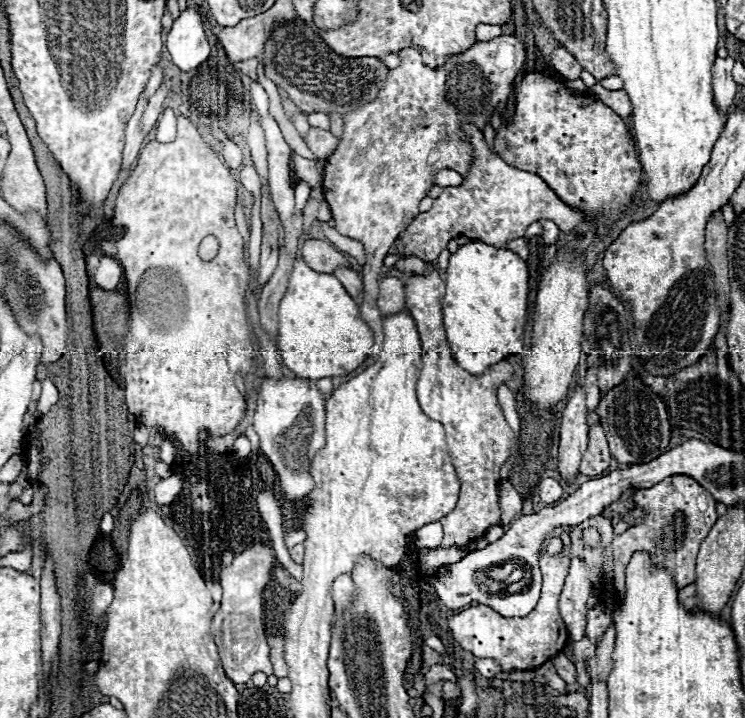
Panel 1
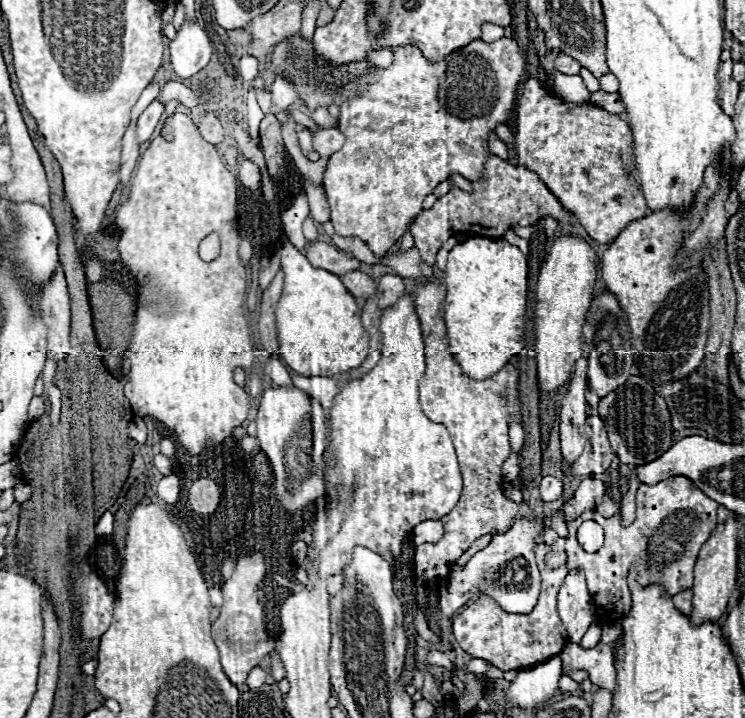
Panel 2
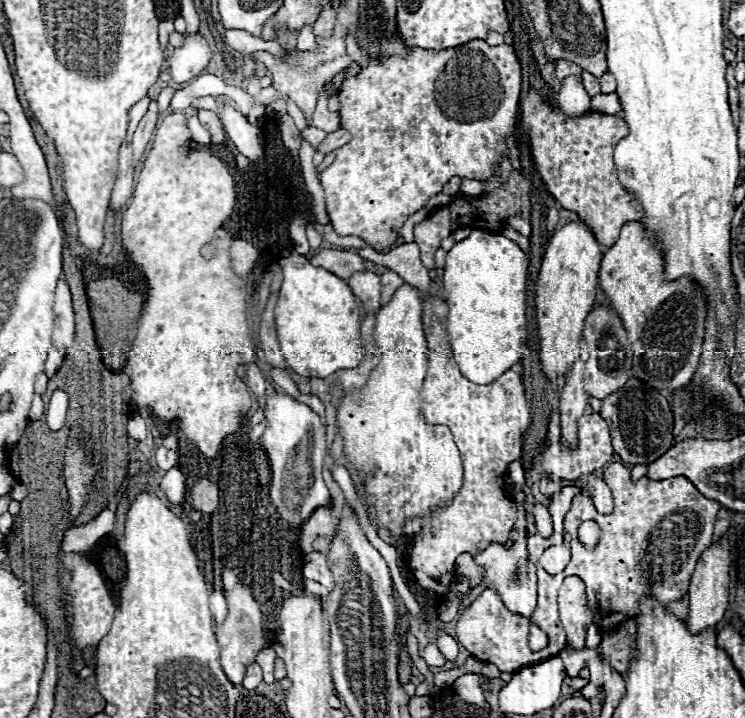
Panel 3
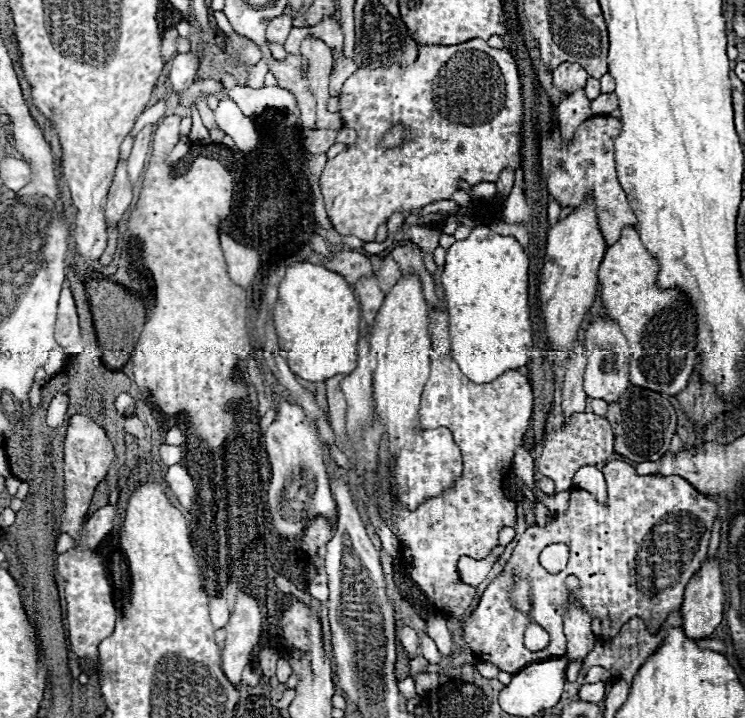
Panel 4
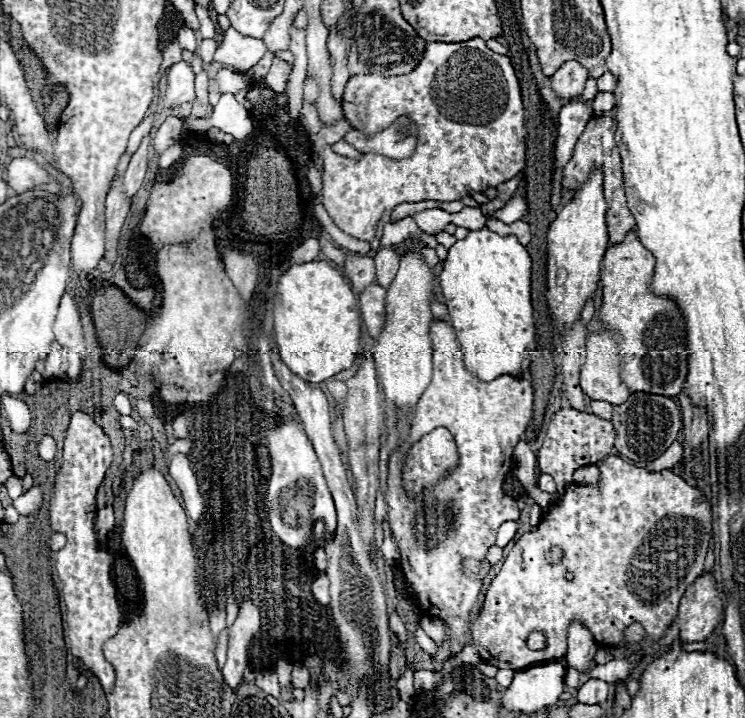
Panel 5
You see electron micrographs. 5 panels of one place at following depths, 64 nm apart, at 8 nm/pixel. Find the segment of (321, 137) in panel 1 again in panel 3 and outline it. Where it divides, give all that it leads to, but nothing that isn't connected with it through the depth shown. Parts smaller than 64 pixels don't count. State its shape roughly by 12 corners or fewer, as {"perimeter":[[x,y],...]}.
{"perimeter":[[344,128],[330,132],[318,152],[328,154],[350,142],[350,132]]}

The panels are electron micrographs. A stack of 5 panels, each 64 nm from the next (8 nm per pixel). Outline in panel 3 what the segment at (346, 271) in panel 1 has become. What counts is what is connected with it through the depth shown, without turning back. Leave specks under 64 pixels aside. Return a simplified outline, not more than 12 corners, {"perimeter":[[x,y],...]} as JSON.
{"perimeter":[[358,272],[348,280],[366,314],[380,310],[380,276]]}

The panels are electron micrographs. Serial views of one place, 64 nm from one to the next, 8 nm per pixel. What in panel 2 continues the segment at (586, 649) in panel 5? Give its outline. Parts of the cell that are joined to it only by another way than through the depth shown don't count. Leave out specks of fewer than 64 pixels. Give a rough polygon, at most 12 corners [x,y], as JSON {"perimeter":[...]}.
{"perimeter":[[570,572],[558,594],[568,640],[594,622],[584,576]]}

